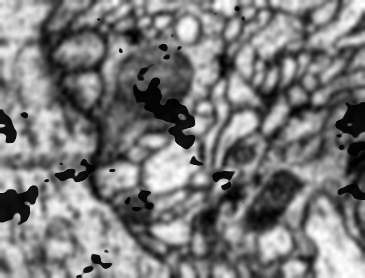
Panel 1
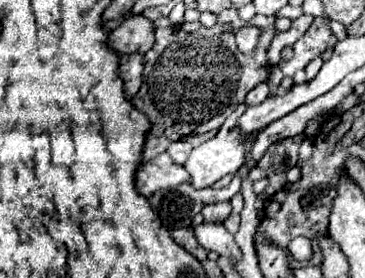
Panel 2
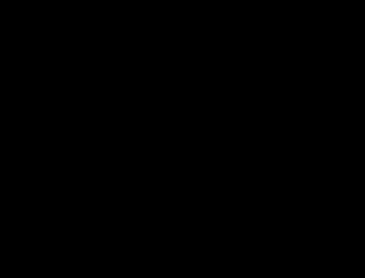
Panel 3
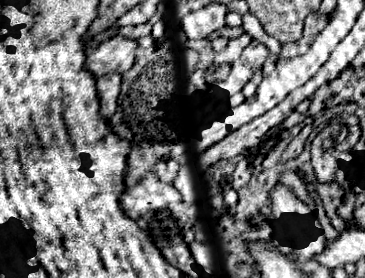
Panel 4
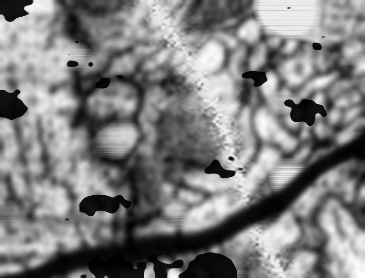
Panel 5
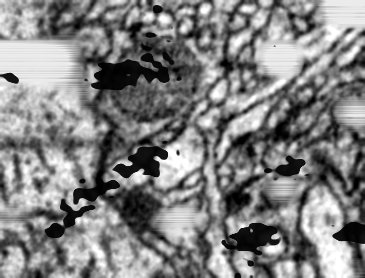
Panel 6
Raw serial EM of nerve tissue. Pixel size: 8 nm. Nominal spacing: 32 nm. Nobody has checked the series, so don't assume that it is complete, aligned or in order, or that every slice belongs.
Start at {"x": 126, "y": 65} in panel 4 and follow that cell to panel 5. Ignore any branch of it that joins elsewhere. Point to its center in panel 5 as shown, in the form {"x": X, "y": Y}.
{"x": 119, "y": 100}

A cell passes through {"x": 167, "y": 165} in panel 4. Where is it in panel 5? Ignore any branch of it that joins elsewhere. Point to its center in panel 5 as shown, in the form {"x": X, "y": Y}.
{"x": 174, "y": 210}

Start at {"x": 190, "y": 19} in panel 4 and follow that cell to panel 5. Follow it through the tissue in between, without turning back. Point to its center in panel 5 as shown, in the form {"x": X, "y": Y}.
{"x": 251, "y": 31}

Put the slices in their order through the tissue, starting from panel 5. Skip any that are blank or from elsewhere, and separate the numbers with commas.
5, 1, 6, 2, 4

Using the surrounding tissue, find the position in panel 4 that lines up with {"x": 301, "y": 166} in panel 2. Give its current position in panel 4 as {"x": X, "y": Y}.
{"x": 237, "y": 190}

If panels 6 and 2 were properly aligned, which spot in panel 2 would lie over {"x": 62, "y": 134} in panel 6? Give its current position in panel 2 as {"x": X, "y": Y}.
{"x": 98, "y": 129}

